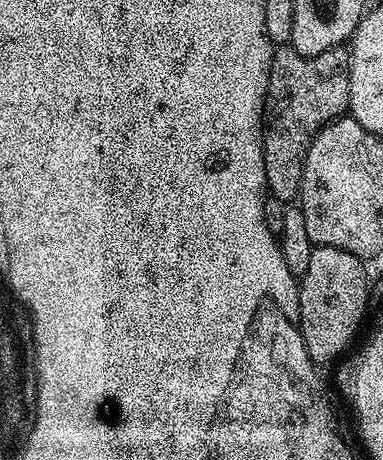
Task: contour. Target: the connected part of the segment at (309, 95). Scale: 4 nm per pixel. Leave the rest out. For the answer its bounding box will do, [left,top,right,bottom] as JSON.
[262,44,349,203]

